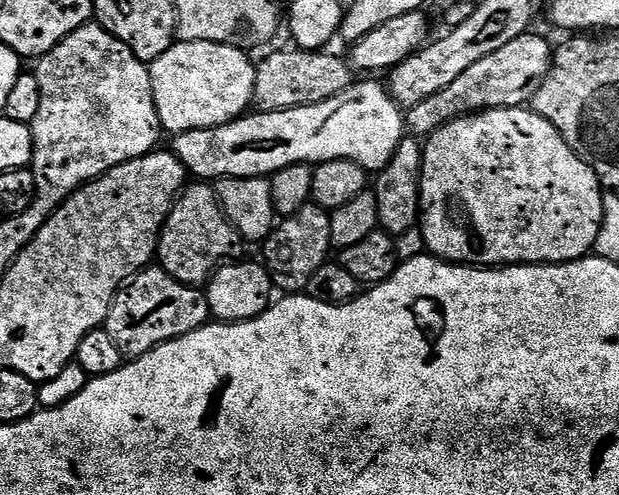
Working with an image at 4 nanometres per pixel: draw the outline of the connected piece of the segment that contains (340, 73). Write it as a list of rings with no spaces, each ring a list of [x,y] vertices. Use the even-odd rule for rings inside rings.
[[[330,50],[275,51],[263,60],[258,60],[255,69],[255,98],[260,111],[280,111],[305,105],[317,105],[337,97],[356,82],[357,75],[350,62],[339,55],[330,55]],[[259,103],[259,104],[258,104]]]

